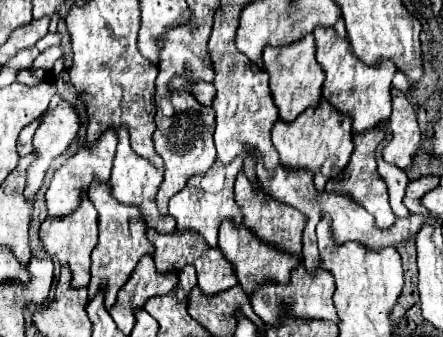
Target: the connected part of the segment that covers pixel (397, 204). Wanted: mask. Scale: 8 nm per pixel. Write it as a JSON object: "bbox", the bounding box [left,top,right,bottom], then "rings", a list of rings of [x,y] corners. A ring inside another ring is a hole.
{"bbox":[376,122,410,218],"rings":[[[380,122],[376,128],[380,128],[380,130],[386,132],[386,138],[384,138],[384,140],[378,144],[378,148],[376,148],[378,174],[382,176],[382,180],[384,180],[386,186],[388,186],[392,212],[394,212],[398,218],[406,218],[410,212],[408,212],[408,208],[404,206],[402,198],[404,198],[404,190],[406,190],[406,184],[408,184],[408,176],[404,174],[404,170],[400,170],[400,168],[396,168],[396,166],[392,166],[392,164],[388,164],[388,162],[382,160],[382,154],[380,154],[380,152],[384,150],[384,146],[386,146],[388,140],[390,140],[390,128],[388,128],[386,122]]]}

